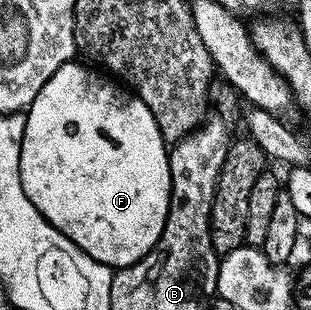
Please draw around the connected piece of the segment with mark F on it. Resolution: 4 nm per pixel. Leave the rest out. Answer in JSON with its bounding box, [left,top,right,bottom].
[21,62,171,270]

